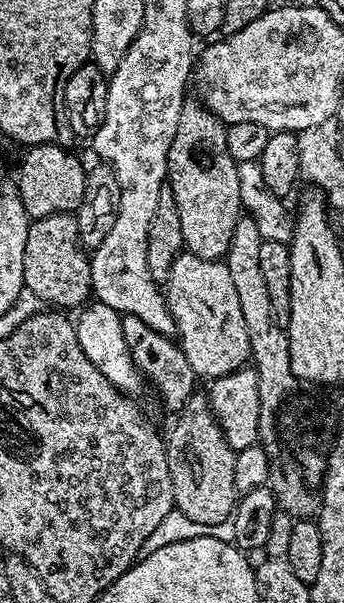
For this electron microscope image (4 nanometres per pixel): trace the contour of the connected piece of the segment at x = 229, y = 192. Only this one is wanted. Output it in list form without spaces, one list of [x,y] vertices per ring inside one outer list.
[[[187,98],[182,102],[182,109],[176,122],[176,138],[168,150],[166,179],[168,187],[176,198],[176,210],[180,213],[180,228],[185,251],[196,254],[196,258],[222,260],[234,241],[236,222],[244,214],[240,202],[240,181],[236,175],[238,163],[228,154],[226,125],[206,109],[205,104],[197,99]]]

